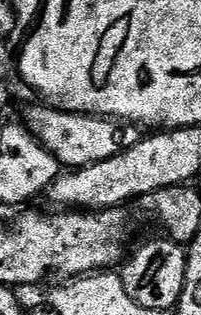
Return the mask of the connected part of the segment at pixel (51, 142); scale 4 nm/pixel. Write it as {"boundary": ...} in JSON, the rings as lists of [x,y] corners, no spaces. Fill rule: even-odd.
{"boundary":[[[50,106],[28,111],[24,125],[41,142],[42,147],[54,155],[62,168],[81,168],[100,164],[100,160],[112,160],[112,156],[116,156],[121,150],[140,144],[144,136],[143,131],[134,124],[119,125],[112,118],[96,114],[71,114],[69,110],[55,110]]]}

